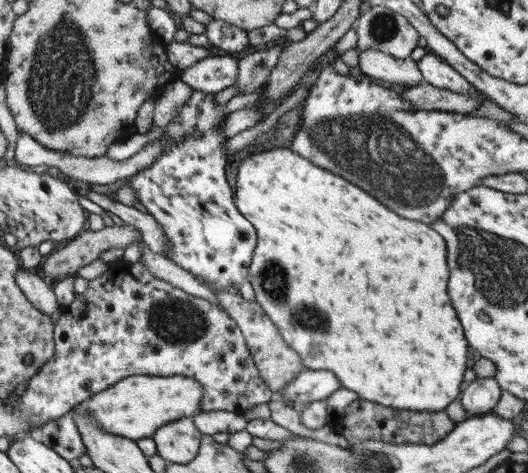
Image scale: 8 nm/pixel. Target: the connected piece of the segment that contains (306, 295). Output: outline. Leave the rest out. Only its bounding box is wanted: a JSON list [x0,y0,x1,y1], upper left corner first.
[234,147,469,411]

